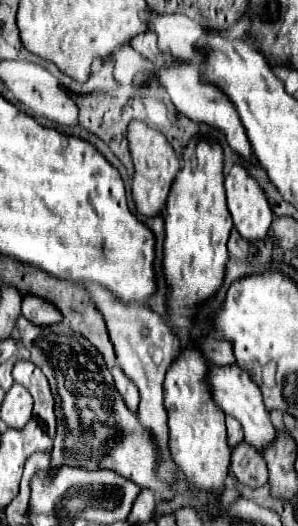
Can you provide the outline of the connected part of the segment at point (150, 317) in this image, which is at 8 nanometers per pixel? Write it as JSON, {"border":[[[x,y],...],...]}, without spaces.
{"border":[[[87,283],[85,287],[89,287],[89,295],[93,295],[97,309],[105,317],[109,337],[115,347],[117,361],[119,361],[123,373],[139,389],[141,401],[139,401],[139,409],[137,409],[137,421],[141,423],[141,427],[145,427],[145,431],[149,431],[153,435],[155,443],[161,443],[161,471],[157,471],[157,475],[161,475],[161,479],[169,479],[169,483],[173,483],[173,475],[177,475],[177,467],[167,449],[167,411],[163,407],[163,379],[165,379],[167,367],[171,367],[171,363],[181,355],[181,349],[183,349],[181,339],[177,339],[177,335],[167,325],[167,321],[159,313],[151,311],[149,307],[139,305],[139,303],[125,305],[111,291],[107,291],[105,287],[101,287],[97,283]]]}

